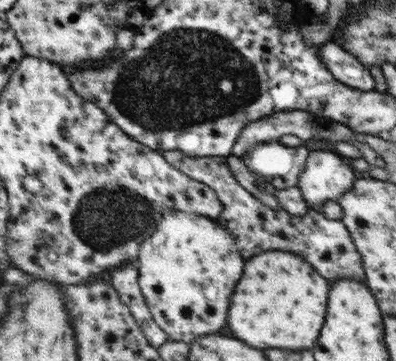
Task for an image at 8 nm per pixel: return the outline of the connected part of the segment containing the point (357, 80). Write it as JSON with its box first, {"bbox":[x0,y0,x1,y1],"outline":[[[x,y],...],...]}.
{"bbox":[318,43,375,91],"outline":[[[325,43],[321,46],[318,56],[330,73],[343,84],[362,91],[373,91],[375,80],[371,77],[368,67],[363,66],[353,55],[336,43]]]}

